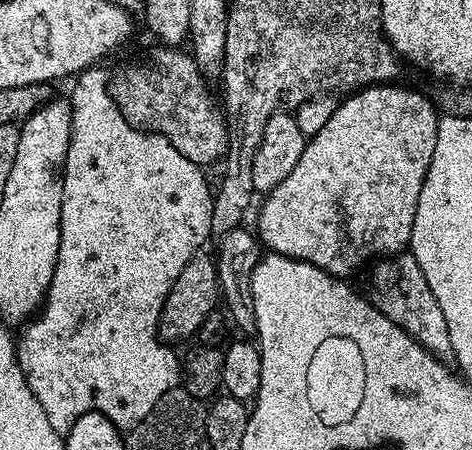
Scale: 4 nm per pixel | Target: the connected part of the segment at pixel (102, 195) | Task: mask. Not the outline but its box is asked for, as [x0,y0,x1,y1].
[16,66,213,434]

